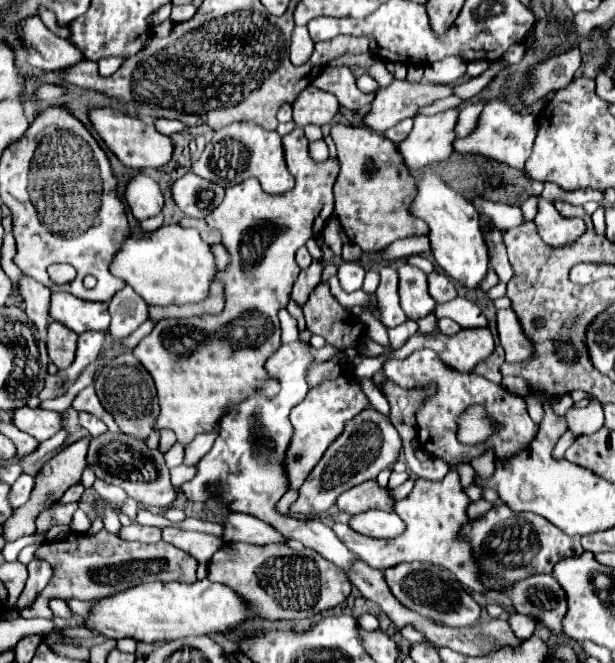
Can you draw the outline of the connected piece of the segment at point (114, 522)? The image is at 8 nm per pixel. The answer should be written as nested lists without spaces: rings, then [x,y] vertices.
[[[106,510],[106,514],[104,514],[104,528],[106,528],[108,532],[112,532],[112,534],[120,534],[122,524],[120,524],[118,516],[116,516],[112,510]]]

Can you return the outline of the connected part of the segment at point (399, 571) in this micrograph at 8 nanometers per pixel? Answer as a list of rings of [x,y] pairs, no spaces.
[[[402,562],[398,566],[392,566],[384,570],[384,578],[392,590],[392,594],[410,610],[428,616],[436,622],[460,628],[460,626],[472,626],[478,622],[480,606],[470,598],[470,594],[464,592],[462,584],[454,578],[452,572],[446,568],[424,564],[424,562]]]

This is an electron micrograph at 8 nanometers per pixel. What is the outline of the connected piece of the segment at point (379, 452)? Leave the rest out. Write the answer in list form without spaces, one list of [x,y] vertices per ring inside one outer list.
[[[364,408],[360,416],[354,416],[352,420],[348,420],[348,424],[344,424],[344,432],[328,446],[320,462],[314,466],[314,470],[300,488],[298,500],[292,504],[292,512],[300,512],[300,514],[328,512],[336,504],[342,492],[366,480],[374,480],[382,470],[390,468],[396,462],[400,448],[402,448],[402,440],[396,428],[392,428],[388,416],[380,414],[374,408]]]

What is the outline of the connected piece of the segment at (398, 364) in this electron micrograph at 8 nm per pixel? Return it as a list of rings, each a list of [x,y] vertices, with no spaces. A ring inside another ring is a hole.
[[[416,350],[406,360],[390,360],[384,364],[384,374],[388,378],[392,378],[398,386],[408,388],[408,390],[436,386],[436,392],[432,396],[428,396],[416,412],[418,442],[422,444],[422,448],[428,454],[442,458],[450,468],[454,468],[460,462],[470,462],[470,458],[482,454],[486,448],[492,448],[498,460],[506,460],[512,454],[526,448],[538,432],[538,424],[528,416],[526,404],[520,396],[516,396],[516,394],[504,390],[502,386],[492,384],[486,378],[480,378],[476,374],[462,374],[462,372],[448,368],[448,364],[444,364],[440,360],[440,356],[436,356],[436,352],[432,352],[432,350]],[[474,404],[486,406],[486,412],[492,416],[492,420],[496,422],[498,428],[492,432],[492,436],[484,444],[466,446],[466,444],[460,444],[460,440],[456,436],[458,414],[464,414]]]

